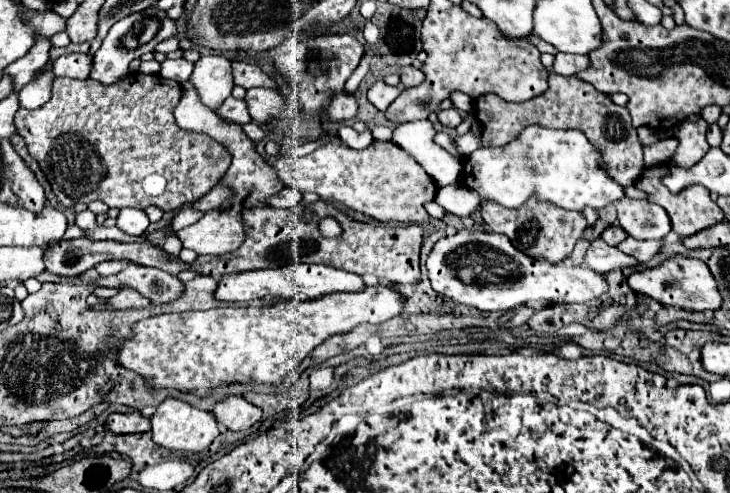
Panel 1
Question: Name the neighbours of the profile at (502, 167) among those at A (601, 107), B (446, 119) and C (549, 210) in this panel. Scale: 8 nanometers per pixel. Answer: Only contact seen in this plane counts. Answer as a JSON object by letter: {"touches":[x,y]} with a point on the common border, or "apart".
{"A":{"touches":[565,128]},"B":"apart","C":{"touches":[528,201]}}

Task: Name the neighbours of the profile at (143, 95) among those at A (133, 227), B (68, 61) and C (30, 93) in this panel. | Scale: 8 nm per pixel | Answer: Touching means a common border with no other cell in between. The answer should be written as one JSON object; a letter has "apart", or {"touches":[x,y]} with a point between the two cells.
{"A":{"touches":[131,207]},"B":{"touches":[71,77]},"C":{"touches":[42,104]}}

